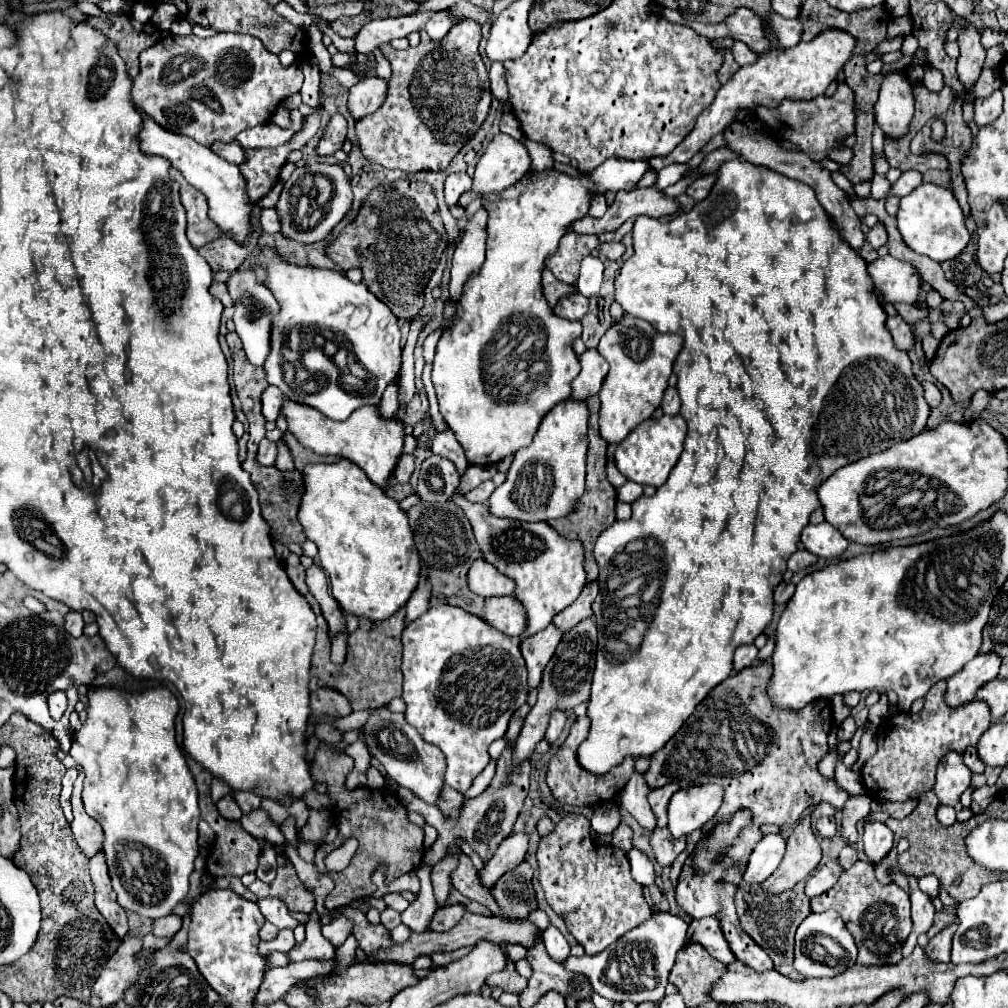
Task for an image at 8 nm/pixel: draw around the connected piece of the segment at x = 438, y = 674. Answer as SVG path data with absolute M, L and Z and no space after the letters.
M432 606L402 632L402 674L402 698L408 706L406 720L418 728L426 742L442 750L446 758L446 786L466 792L472 780L490 762L488 746L504 736L514 710L526 704L526 664L520 654L520 638L502 636L478 616L472 616L456 606Z

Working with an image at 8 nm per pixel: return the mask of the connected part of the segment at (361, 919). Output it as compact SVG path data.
M342 908L340 914L354 920L354 936L358 938L358 944L366 954L370 954L370 952L374 952L374 950L378 950L382 946L392 946L388 930L382 924L372 926L366 920L366 914L362 914L358 910L352 910L352 908Z

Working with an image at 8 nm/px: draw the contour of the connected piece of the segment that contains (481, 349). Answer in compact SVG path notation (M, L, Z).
M614 156L604 160L590 174L582 174L578 178L566 176L554 168L542 172L530 170L522 176L522 180L518 180L518 184L506 188L506 192L498 192L498 196L482 196L482 206L488 212L486 260L480 272L466 282L466 288L456 302L454 328L442 334L432 364L432 384L436 388L440 414L464 448L470 464L498 464L502 458L528 446L544 414L558 402L570 398L570 384L580 372L580 362L572 350L572 342L582 334L582 326L580 322L570 322L552 314L552 308L542 296L540 284L542 270L546 268L544 262L558 250L558 242L570 224L588 214L594 196L618 190L630 192L636 188L646 170L646 160L626 160Z

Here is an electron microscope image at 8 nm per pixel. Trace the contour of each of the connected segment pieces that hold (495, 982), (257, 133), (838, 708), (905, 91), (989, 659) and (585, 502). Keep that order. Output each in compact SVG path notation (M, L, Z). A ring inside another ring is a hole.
M506 958L506 968L502 972L496 972L488 978L490 986L504 986L506 992L522 992L526 988L526 978L522 978L516 970L514 970L514 962L510 958Z
M292 110L290 120L292 122L288 128L280 128L272 122L248 128L248 130L240 132L236 140L242 144L242 148L276 148L276 146L292 140L292 136L302 130L304 114L300 110Z
M837 694L831 699L832 719L836 726L840 725L849 715L851 708L843 699L843 695Z
M904 74L884 76L874 110L876 122L886 136L900 138L908 132L908 122L914 116L914 96L912 84Z
M978 654L962 672L954 674L950 680L946 680L948 688L944 694L944 700L950 708L964 706L976 698L978 688L982 684L994 680L1000 670L1000 658L996 654Z
M596 396L586 400L586 406L590 410L590 430L588 430L588 440L590 440L590 448L588 448L588 472L586 472L586 492L578 498L578 504L574 508L574 512L570 512L570 516L564 516L562 520L548 520L548 524L560 532L560 536L566 536L566 540L578 540L584 546L584 552L592 552L596 536L606 530L610 524L614 524L616 516L614 516L614 508L616 508L616 490L614 486L608 482L606 474L604 474L604 466L606 466L606 440L602 440L598 436L598 410L600 410L600 400Z

